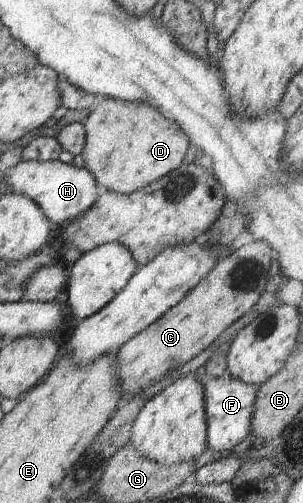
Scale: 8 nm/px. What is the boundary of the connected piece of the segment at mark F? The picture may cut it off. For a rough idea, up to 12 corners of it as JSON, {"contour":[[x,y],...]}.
{"contour":[[206,378],[207,445],[229,451],[251,433],[258,386]]}

